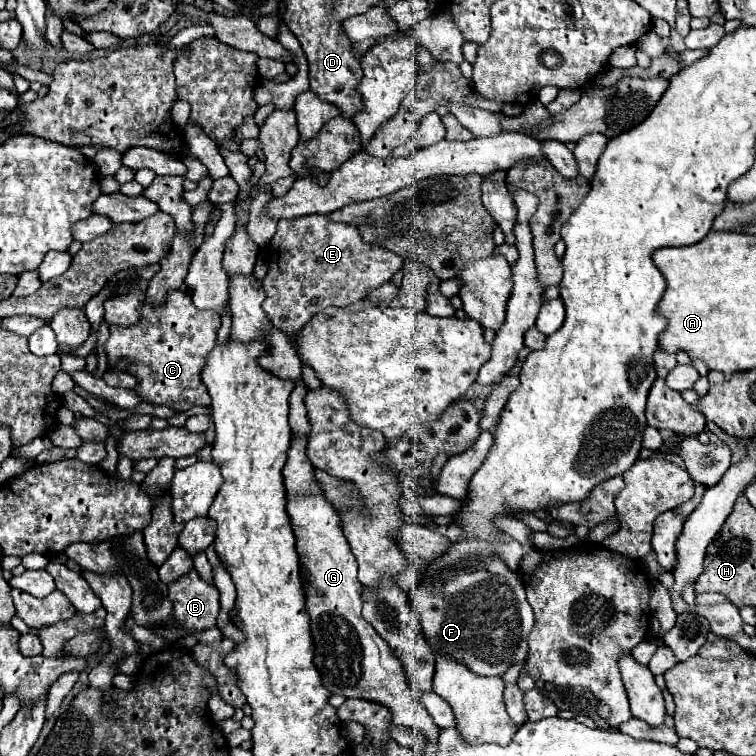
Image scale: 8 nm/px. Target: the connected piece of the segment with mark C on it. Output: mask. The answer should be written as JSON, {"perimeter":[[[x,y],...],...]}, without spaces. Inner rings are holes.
{"perimeter":[[[174,290],[160,310],[152,310],[145,302],[140,320],[134,326],[110,326],[110,338],[106,342],[108,364],[114,364],[118,358],[130,360],[128,372],[140,380],[134,390],[152,404],[166,404],[178,412],[190,410],[192,406],[210,406],[202,370],[206,356],[216,344],[218,328],[218,314],[212,314],[212,310],[196,310],[188,292]]]}

